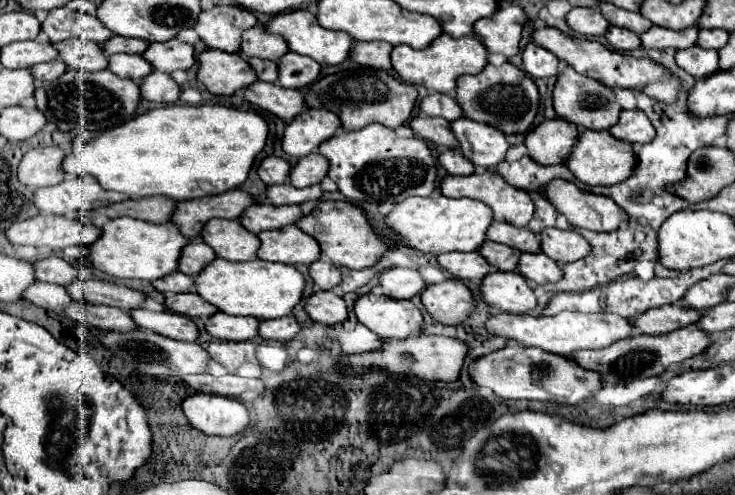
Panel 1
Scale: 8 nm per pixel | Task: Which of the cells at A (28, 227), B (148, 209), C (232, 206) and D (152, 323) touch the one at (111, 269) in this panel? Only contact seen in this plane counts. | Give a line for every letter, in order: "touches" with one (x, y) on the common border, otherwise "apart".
A: touches (98, 238)
B: touches (140, 218)
C: touches (180, 230)
D: apart

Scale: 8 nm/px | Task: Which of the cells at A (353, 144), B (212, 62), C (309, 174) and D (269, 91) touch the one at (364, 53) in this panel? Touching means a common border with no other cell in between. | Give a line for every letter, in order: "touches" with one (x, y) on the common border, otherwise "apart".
A: apart
B: apart
C: apart
D: apart

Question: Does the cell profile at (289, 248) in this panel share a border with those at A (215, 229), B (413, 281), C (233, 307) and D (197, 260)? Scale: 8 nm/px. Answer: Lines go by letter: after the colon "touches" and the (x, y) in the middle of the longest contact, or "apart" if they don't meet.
A: touches (259, 245)
B: apart
C: touches (275, 262)
D: apart

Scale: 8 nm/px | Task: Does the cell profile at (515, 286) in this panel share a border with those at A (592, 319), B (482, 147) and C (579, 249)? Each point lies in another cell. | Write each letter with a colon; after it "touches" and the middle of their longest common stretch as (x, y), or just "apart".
A: touches (513, 312)
B: apart
C: apart

